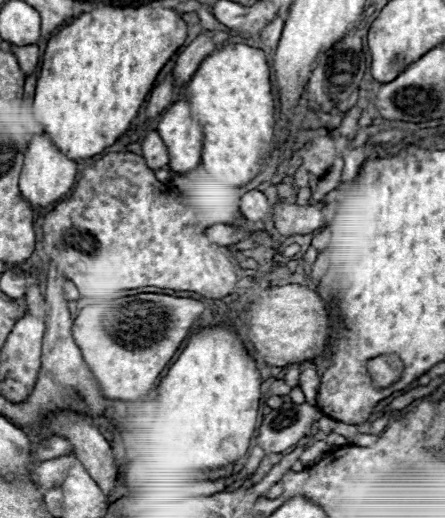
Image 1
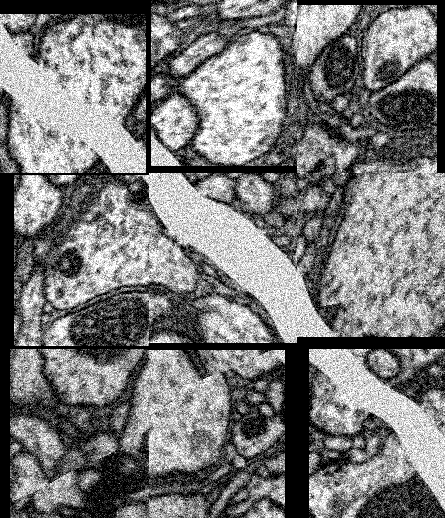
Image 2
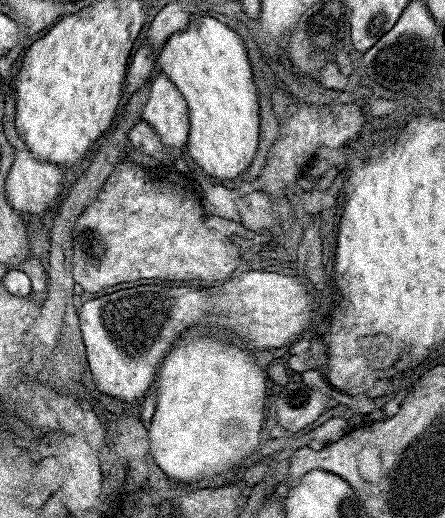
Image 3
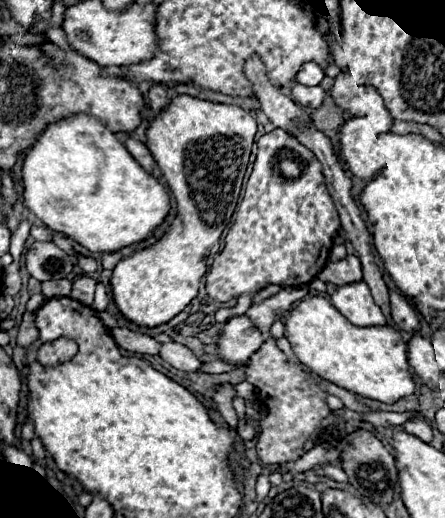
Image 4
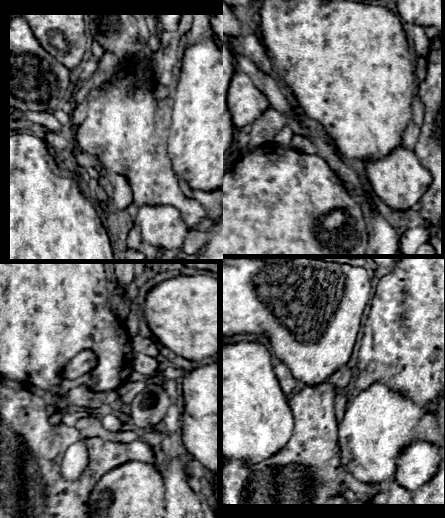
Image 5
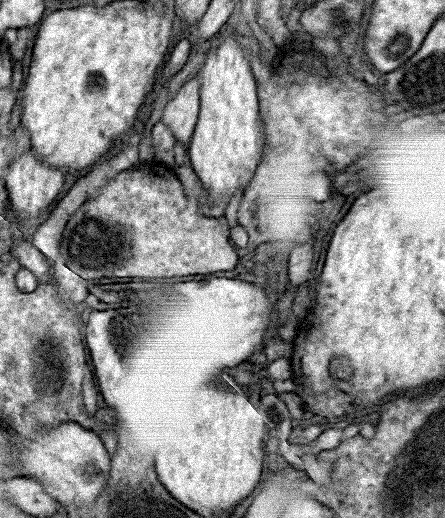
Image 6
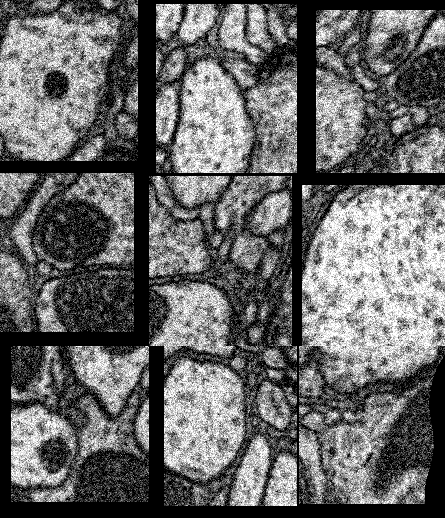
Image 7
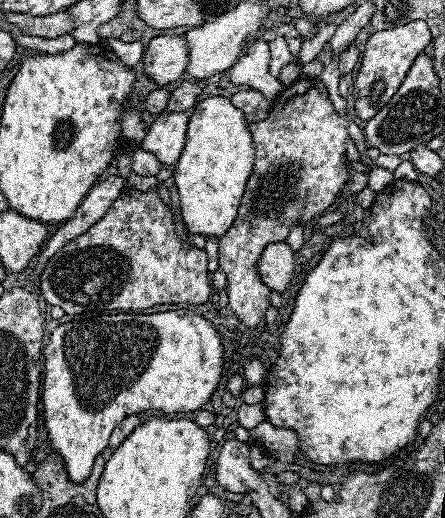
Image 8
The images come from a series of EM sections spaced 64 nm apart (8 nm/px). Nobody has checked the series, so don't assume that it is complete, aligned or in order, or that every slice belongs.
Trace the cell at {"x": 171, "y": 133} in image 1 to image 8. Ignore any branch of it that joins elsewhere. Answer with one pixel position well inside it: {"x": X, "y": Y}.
{"x": 165, "y": 139}

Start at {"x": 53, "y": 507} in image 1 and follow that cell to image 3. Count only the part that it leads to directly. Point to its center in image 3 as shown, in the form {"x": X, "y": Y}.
{"x": 55, "y": 510}

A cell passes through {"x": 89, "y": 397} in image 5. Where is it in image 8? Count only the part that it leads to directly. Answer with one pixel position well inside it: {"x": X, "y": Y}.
{"x": 278, "y": 441}

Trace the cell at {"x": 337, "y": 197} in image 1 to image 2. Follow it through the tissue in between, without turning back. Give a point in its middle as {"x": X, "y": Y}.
{"x": 343, "y": 174}

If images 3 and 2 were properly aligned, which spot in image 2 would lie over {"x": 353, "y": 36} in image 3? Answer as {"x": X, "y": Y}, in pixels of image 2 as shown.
{"x": 366, "y": 74}

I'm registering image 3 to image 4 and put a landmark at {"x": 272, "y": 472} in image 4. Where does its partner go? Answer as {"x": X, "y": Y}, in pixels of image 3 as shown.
{"x": 371, "y": 107}

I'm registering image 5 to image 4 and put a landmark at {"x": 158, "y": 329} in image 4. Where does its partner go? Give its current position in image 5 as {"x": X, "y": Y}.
{"x": 141, "y": 287}

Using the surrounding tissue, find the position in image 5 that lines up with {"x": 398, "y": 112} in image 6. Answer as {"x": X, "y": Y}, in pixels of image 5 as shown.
{"x": 58, "y": 110}

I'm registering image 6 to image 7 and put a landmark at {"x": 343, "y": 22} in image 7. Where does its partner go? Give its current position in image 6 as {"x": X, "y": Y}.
{"x": 346, "y": 10}

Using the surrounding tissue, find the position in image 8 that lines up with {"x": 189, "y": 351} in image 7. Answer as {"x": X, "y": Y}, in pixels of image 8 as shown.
{"x": 156, "y": 406}

